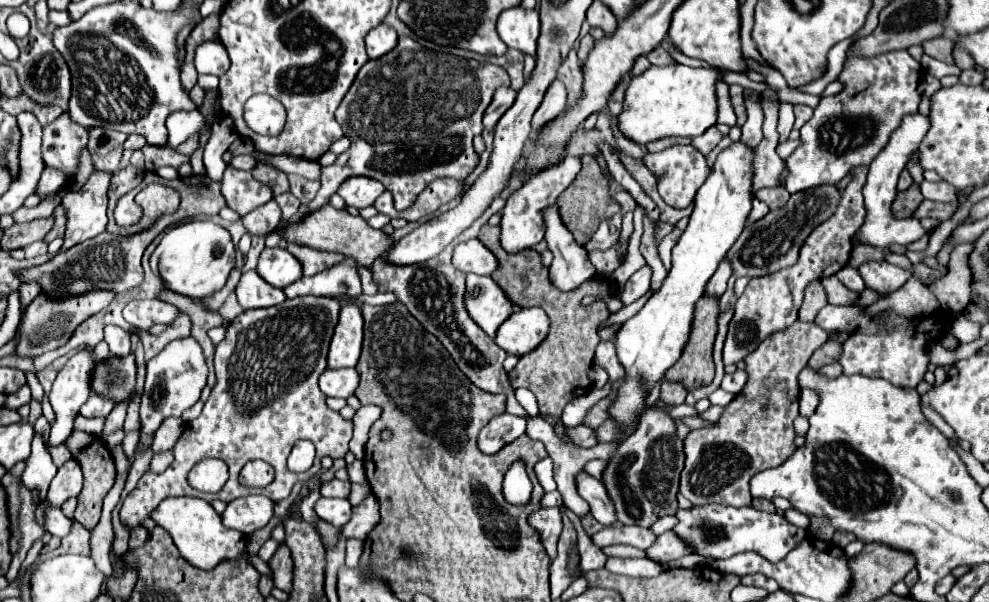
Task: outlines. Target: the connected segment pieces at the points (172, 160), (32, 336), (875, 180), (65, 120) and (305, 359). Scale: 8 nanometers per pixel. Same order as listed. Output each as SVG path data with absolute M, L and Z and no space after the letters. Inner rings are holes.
M146 144L142 148L146 160L154 160L154 168L160 168L160 166L172 166L172 168L180 168L182 164L190 162L190 157L180 152L176 152L174 148L170 146L152 146L152 144Z
M86 292L84 296L68 296L64 300L52 300L46 296L36 296L32 300L32 304L26 310L26 316L20 324L20 342L18 342L18 356L38 356L42 352L54 350L58 346L62 346L72 332L76 330L76 326L80 326L86 318L98 314L102 308L106 308L112 302L114 294L112 292Z
M914 114L914 116L906 116L902 120L902 124L894 130L888 148L884 148L872 162L872 166L868 168L868 180L864 186L864 204L866 204L866 220L860 226L860 232L856 232L854 242L858 244L868 244L868 246L876 246L876 248L890 248L892 244L900 244L900 246L908 246L910 242L916 242L918 238L922 238L926 234L926 230L922 228L922 224L916 218L908 218L908 220L896 220L892 216L892 202L896 200L896 182L898 176L902 172L902 168L906 166L908 158L912 156L912 152L920 146L922 138L926 136L930 128L930 120L926 116Z
M62 112L52 124L44 126L42 158L48 168L62 168L66 172L66 186L76 176L80 156L88 148L88 130L80 128L68 112Z
M298 296L298 298L286 300L278 306L246 310L228 324L226 338L216 346L216 354L214 354L216 384L210 392L210 398L204 404L202 414L184 426L176 446L172 448L174 462L162 474L146 472L140 478L138 486L126 496L126 500L120 508L120 522L130 532L134 528L142 526L142 522L150 518L150 514L156 510L156 506L170 496L196 496L196 498L204 498L208 502L218 498L218 500L230 502L230 500L236 500L236 498L248 496L248 494L264 494L264 496L272 498L274 502L280 502L280 500L288 498L288 494L296 482L308 482L312 476L316 476L322 470L320 460L324 456L342 458L348 452L348 442L352 438L352 420L344 420L338 412L330 410L326 406L326 396L318 388L318 378L326 370L326 354L328 354L328 346L330 346L330 340L332 340L336 322L338 322L338 312L340 312L338 300L320 298L320 296ZM298 440L310 440L316 446L316 460L314 460L312 468L302 474L294 474L286 466L286 460ZM206 458L224 460L230 468L228 482L216 494L200 492L188 484L188 472ZM256 458L274 466L274 472L276 472L274 482L268 484L266 488L240 486L240 482L238 482L240 468L248 460L256 460Z

